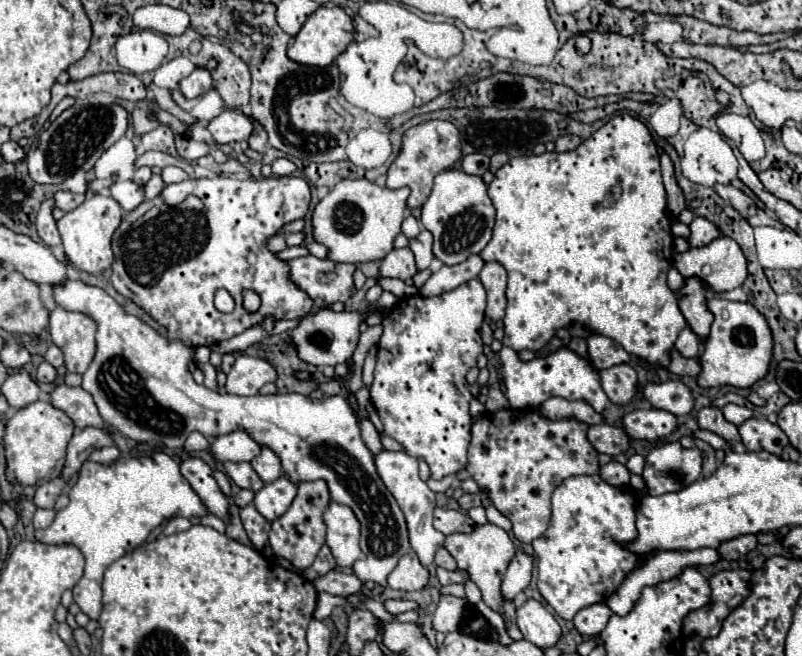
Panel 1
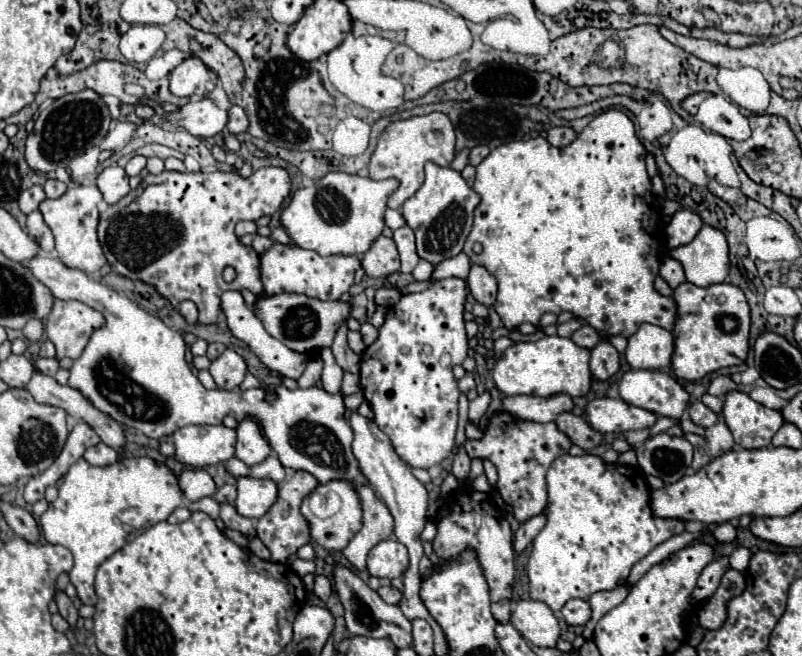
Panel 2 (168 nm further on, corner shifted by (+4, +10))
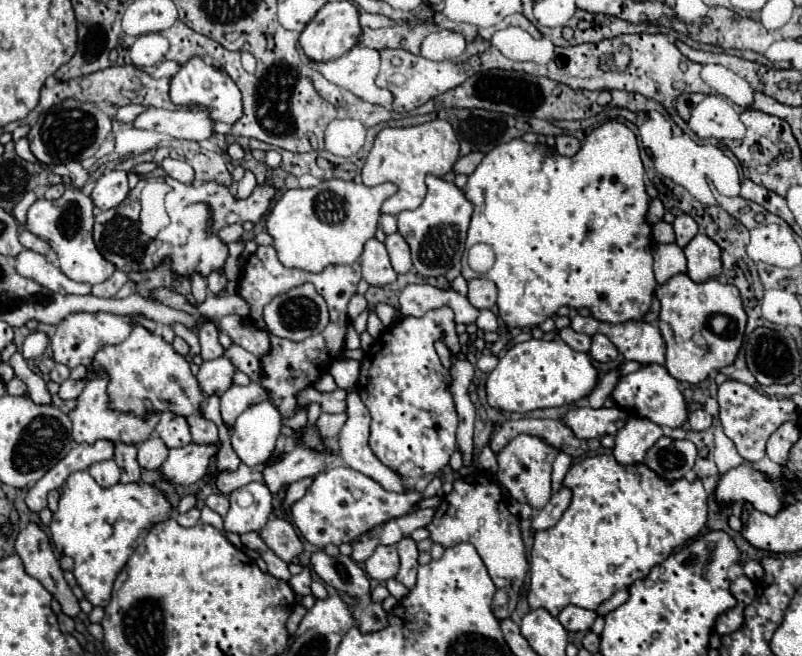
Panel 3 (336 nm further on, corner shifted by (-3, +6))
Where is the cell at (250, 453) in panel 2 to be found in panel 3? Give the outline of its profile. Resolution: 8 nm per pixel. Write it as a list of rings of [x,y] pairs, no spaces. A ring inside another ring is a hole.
[[[271,402],[249,406],[237,420],[231,436],[235,454],[247,466],[269,460],[281,434],[281,414]]]

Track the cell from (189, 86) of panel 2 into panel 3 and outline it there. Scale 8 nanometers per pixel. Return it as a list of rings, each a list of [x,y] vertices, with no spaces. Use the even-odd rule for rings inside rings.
[[[199,56],[185,62],[181,70],[171,78],[171,102],[177,106],[201,106],[211,112],[215,122],[227,122],[229,126],[233,126],[243,116],[241,92],[235,82],[225,72],[213,68]]]

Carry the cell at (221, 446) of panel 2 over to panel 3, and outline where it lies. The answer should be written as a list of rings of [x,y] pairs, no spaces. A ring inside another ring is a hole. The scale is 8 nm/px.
[[[187,444],[181,448],[169,450],[169,458],[163,462],[163,476],[175,484],[187,486],[201,480],[211,464],[211,458],[217,456],[219,448],[215,444]]]

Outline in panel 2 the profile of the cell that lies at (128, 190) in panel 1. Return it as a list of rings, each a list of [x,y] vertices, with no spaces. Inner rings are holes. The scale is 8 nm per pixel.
[[[120,166],[104,168],[98,174],[98,188],[104,196],[104,202],[116,204],[118,200],[122,200],[130,192],[130,184],[128,184],[128,176],[126,176],[124,168],[120,168]]]

